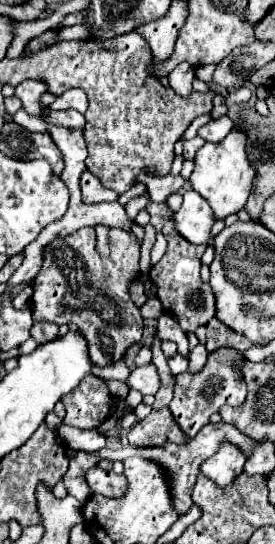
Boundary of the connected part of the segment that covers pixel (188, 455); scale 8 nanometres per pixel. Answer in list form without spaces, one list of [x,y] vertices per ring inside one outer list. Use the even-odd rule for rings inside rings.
[[[220,421],[220,423],[216,423],[216,425],[208,423],[206,427],[202,427],[202,429],[198,431],[198,435],[196,435],[194,439],[190,439],[190,441],[186,441],[186,443],[182,443],[182,445],[164,443],[164,445],[160,445],[160,447],[146,447],[146,449],[140,449],[140,451],[138,451],[138,455],[146,457],[146,459],[150,459],[150,461],[156,461],[156,463],[164,469],[168,487],[172,487],[172,505],[176,507],[176,511],[180,511],[178,515],[186,515],[188,509],[190,509],[190,505],[192,505],[192,487],[194,487],[194,483],[196,483],[196,473],[200,471],[200,463],[202,463],[204,459],[208,459],[208,455],[214,455],[214,453],[216,453],[216,447],[220,447],[220,443],[222,443],[224,439],[228,439],[230,443],[236,443],[236,445],[244,451],[246,457],[248,457],[248,447],[252,447],[252,443],[254,443],[254,441],[248,439],[244,433],[240,433],[234,425]]]

